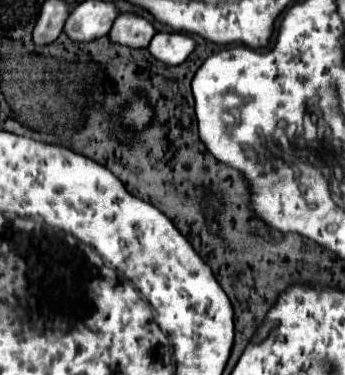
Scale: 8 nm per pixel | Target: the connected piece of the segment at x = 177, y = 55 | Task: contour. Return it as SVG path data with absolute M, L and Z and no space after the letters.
M158 32L148 46L156 60L170 66L182 64L194 52L194 48L196 42L184 32Z

